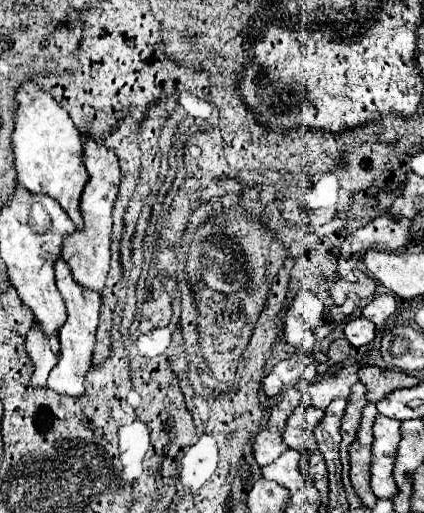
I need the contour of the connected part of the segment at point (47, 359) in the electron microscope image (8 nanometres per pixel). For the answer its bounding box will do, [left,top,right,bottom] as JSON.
[26,322,60,386]

